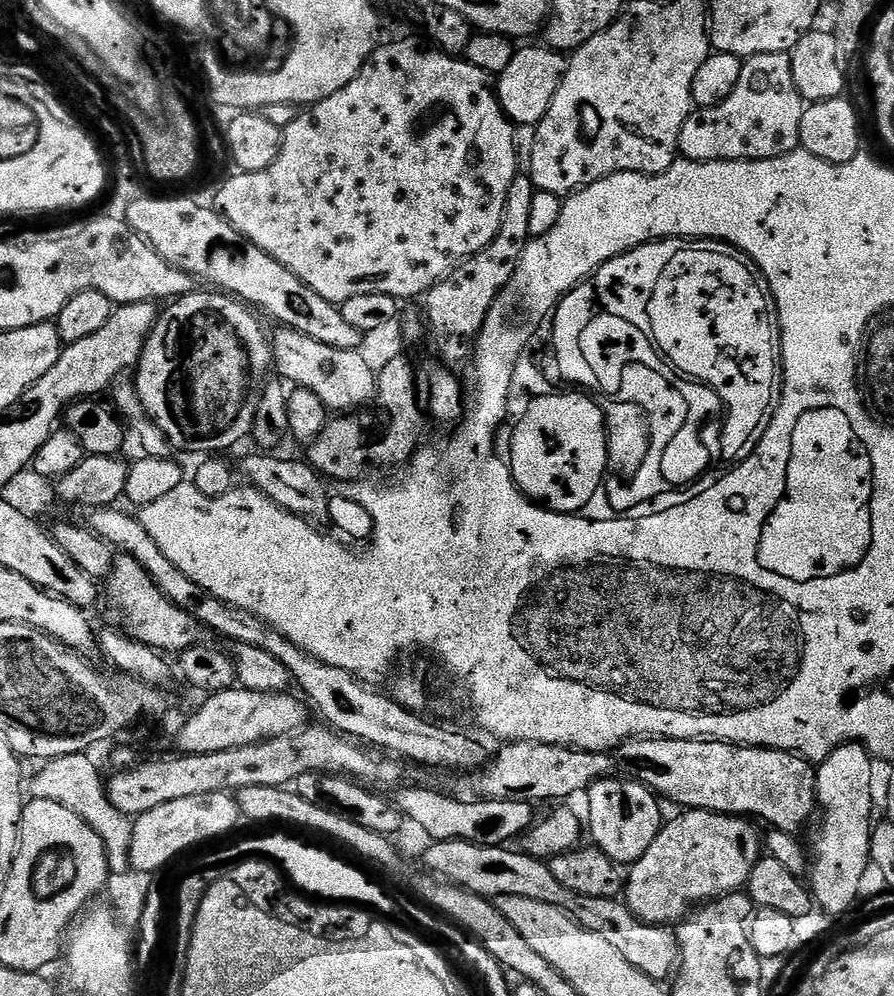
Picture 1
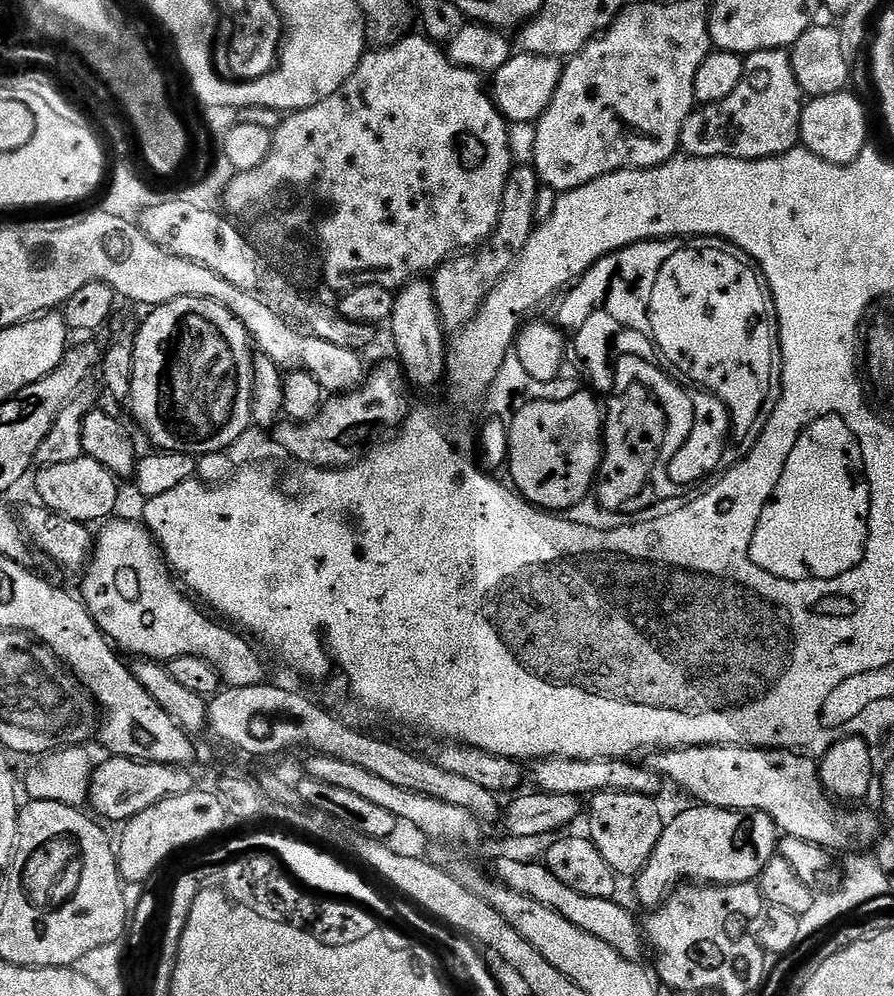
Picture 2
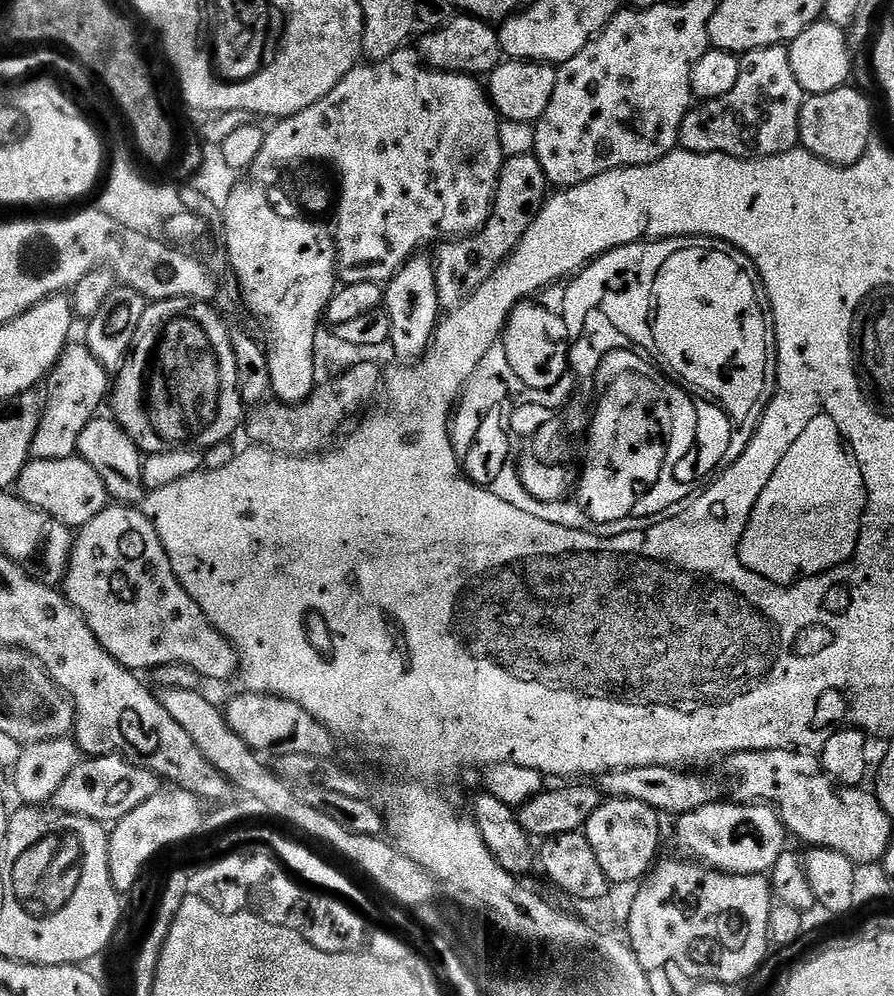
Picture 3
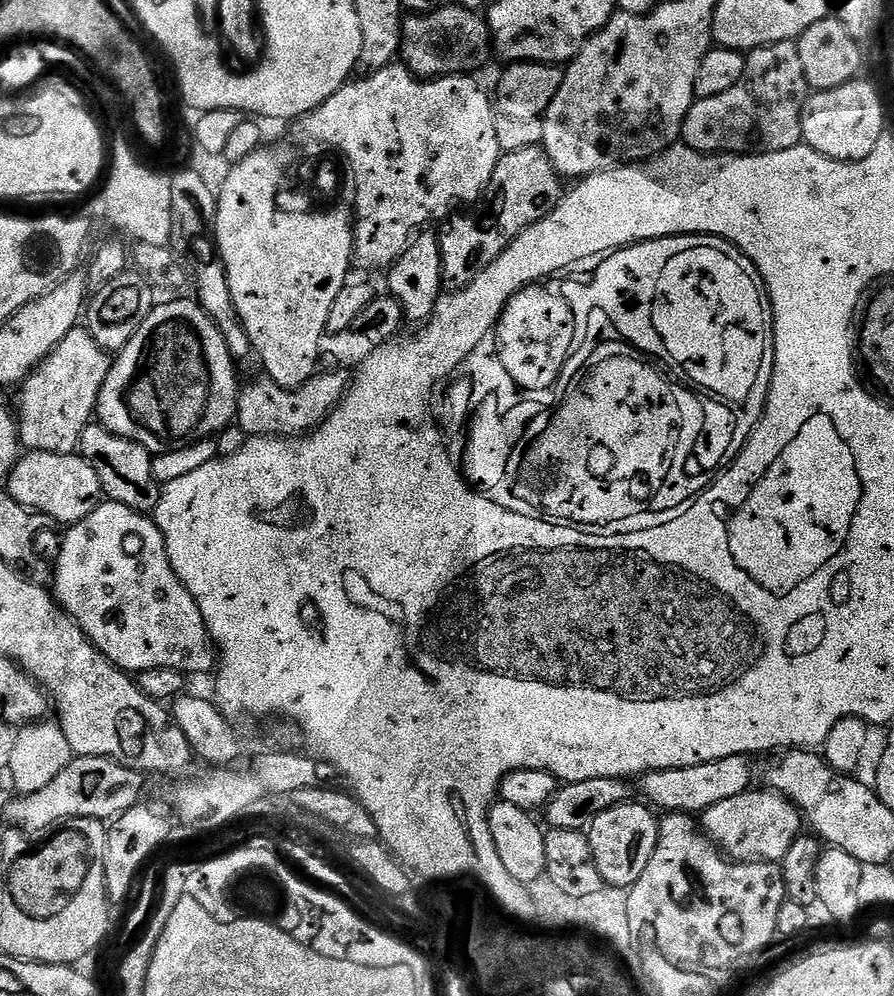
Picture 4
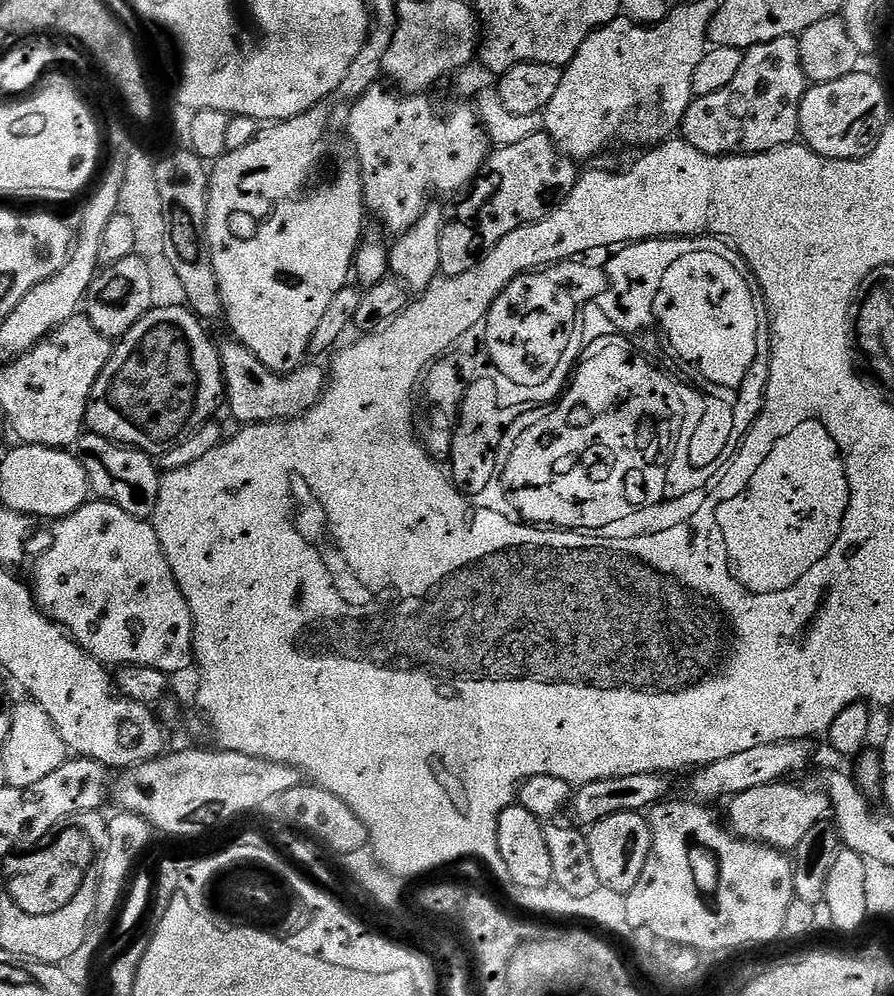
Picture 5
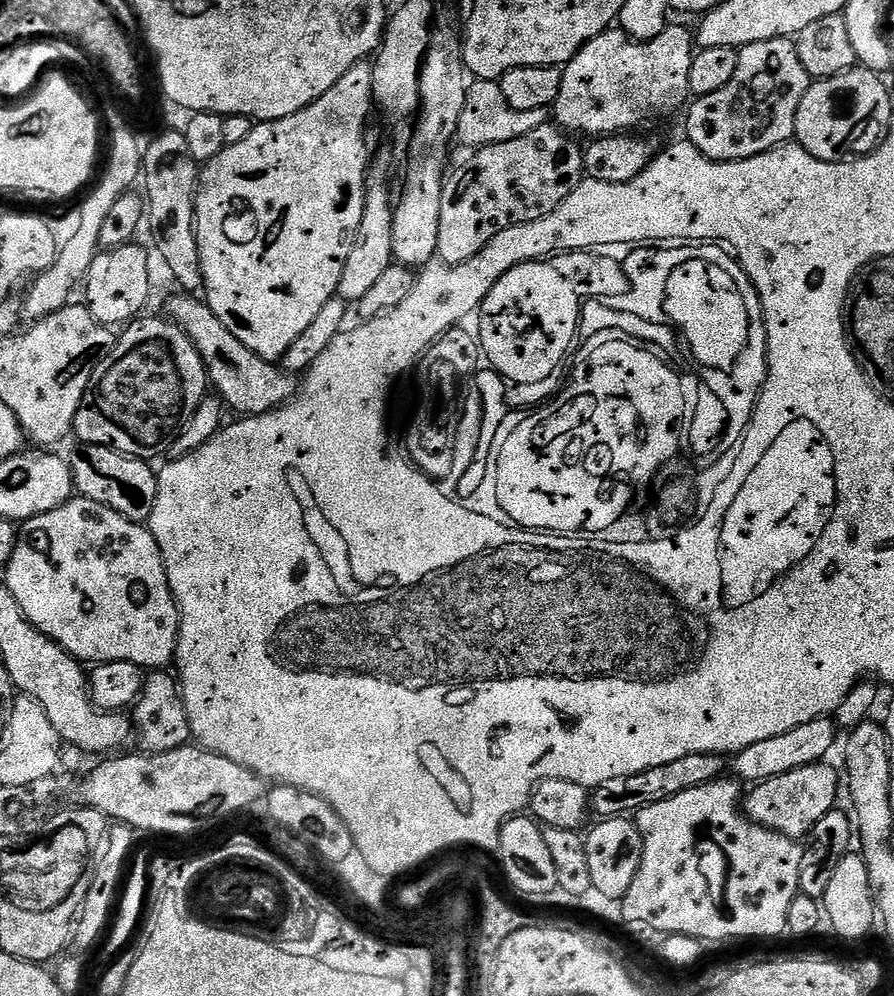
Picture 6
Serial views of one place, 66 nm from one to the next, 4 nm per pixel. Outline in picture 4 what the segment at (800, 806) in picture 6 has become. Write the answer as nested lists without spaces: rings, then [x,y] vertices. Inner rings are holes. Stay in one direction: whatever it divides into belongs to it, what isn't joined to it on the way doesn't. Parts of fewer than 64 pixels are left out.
[[[749,790],[718,806],[710,806],[702,813],[702,831],[725,857],[736,862],[763,862],[774,864],[783,861],[786,850],[802,832],[802,813],[779,792]]]

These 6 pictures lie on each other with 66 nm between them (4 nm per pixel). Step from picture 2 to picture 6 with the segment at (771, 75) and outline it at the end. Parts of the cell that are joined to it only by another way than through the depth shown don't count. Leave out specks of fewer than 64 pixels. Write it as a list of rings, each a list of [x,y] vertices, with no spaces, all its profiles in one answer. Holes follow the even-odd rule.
[[[774,38],[741,48],[734,78],[722,90],[691,101],[687,109],[687,143],[693,144],[706,158],[718,162],[754,158],[781,147],[796,135],[798,106],[802,106],[809,83],[808,71],[802,66],[802,58],[798,58],[791,39]]]

